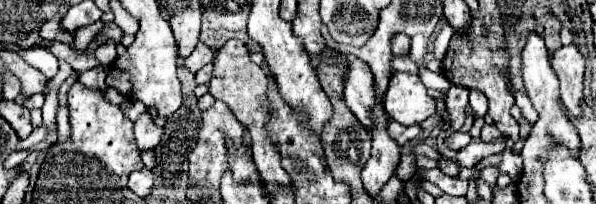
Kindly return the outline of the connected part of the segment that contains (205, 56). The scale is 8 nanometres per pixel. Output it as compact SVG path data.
M198 43L196 49L192 51L192 55L184 59L184 65L186 65L192 73L196 73L202 65L210 63L212 59L214 59L214 51L210 51L210 47L206 47L204 43Z

